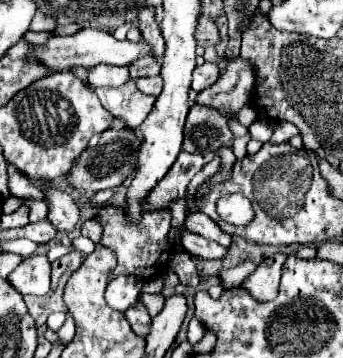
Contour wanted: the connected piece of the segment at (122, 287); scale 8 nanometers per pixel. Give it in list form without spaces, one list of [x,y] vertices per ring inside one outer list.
[[[116,276],[106,288],[106,302],[110,308],[126,312],[138,302],[142,290],[142,280],[136,276]]]

